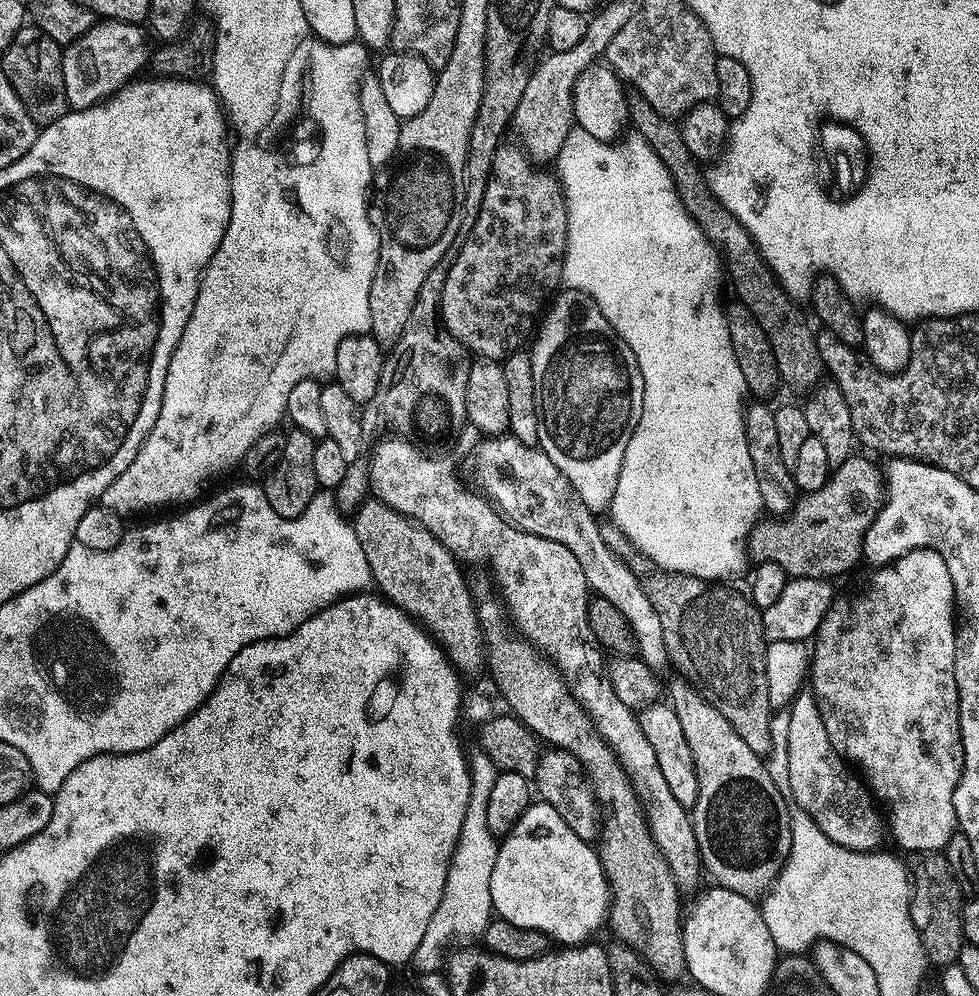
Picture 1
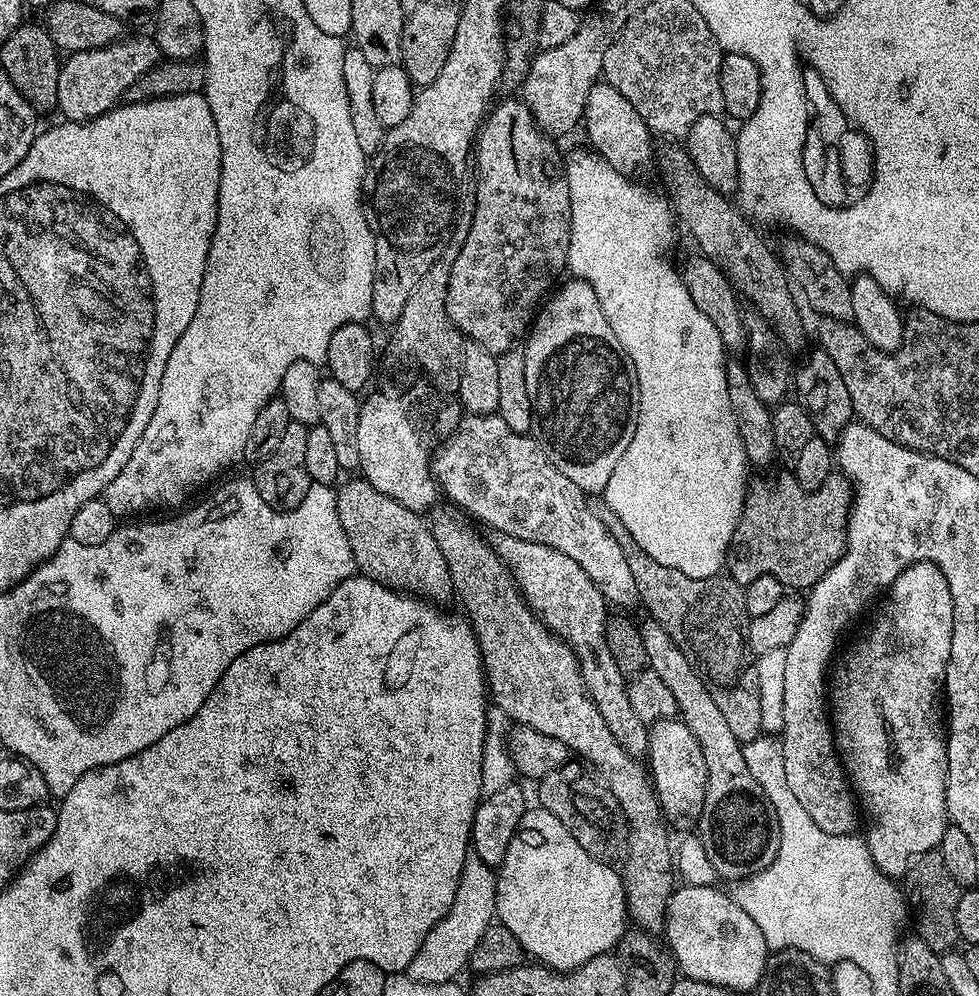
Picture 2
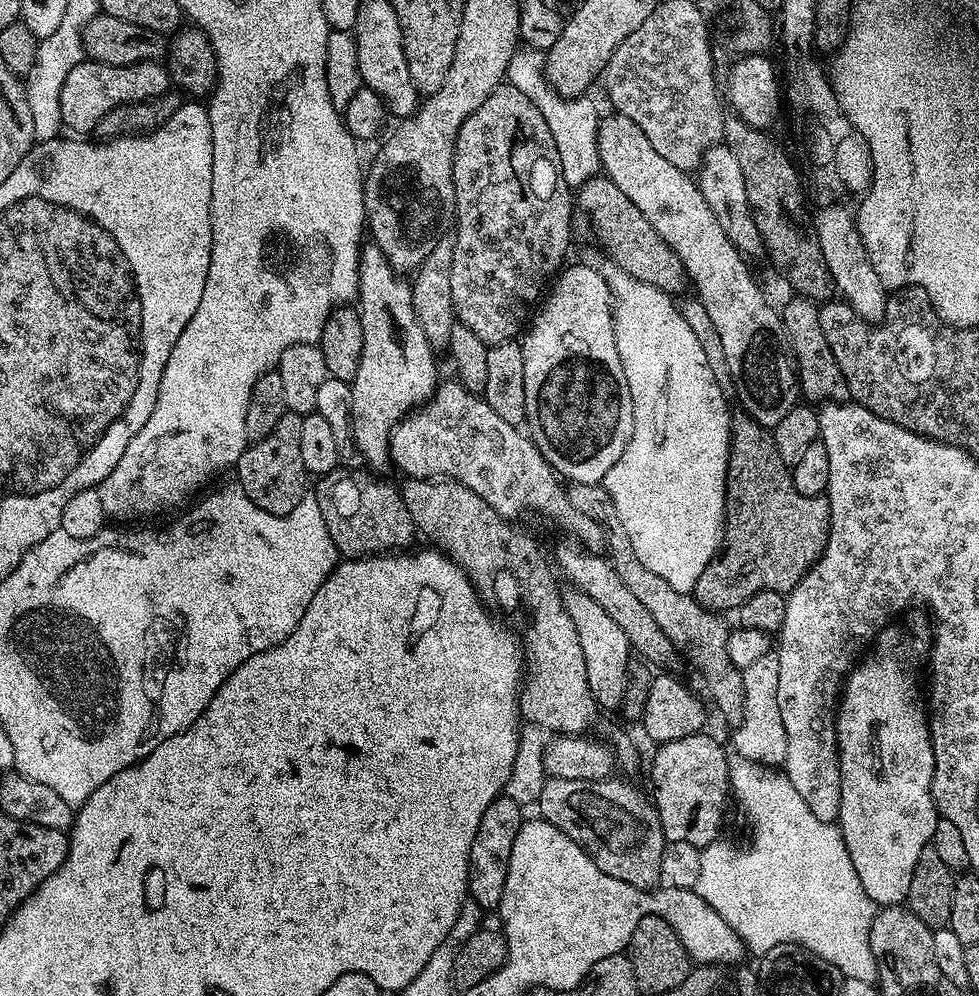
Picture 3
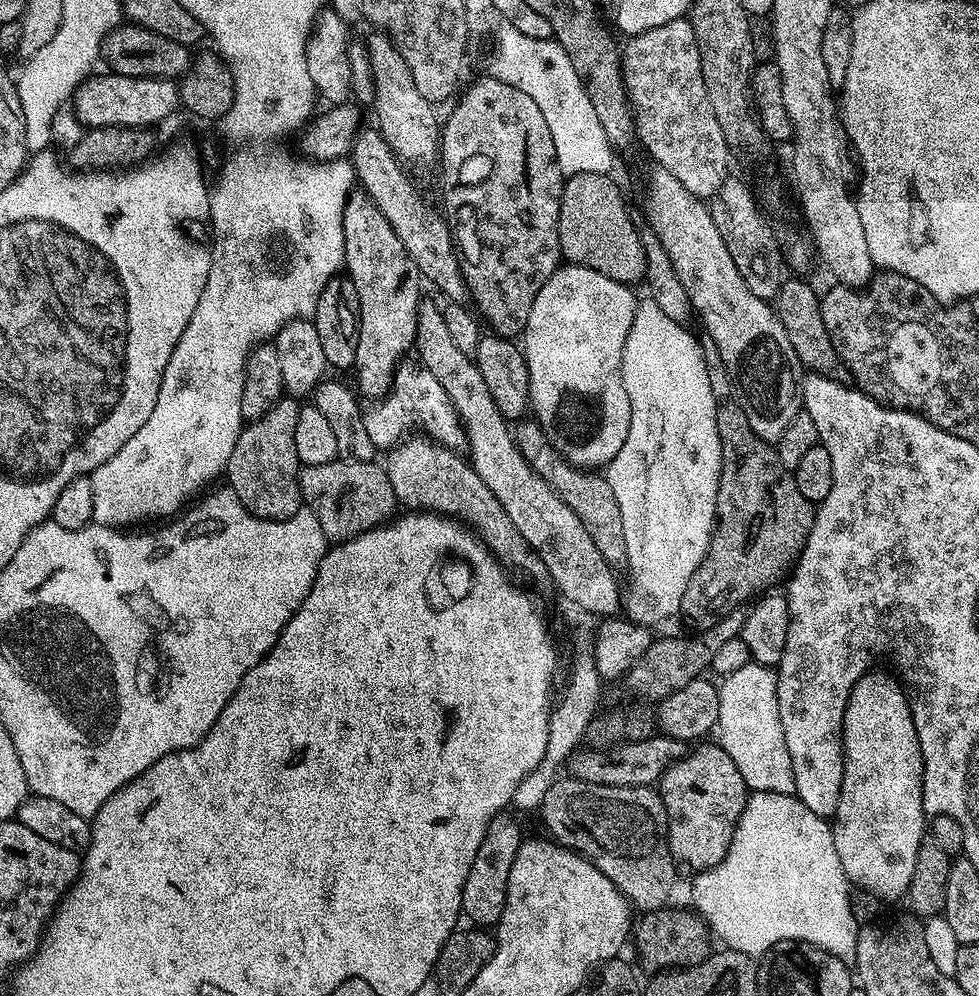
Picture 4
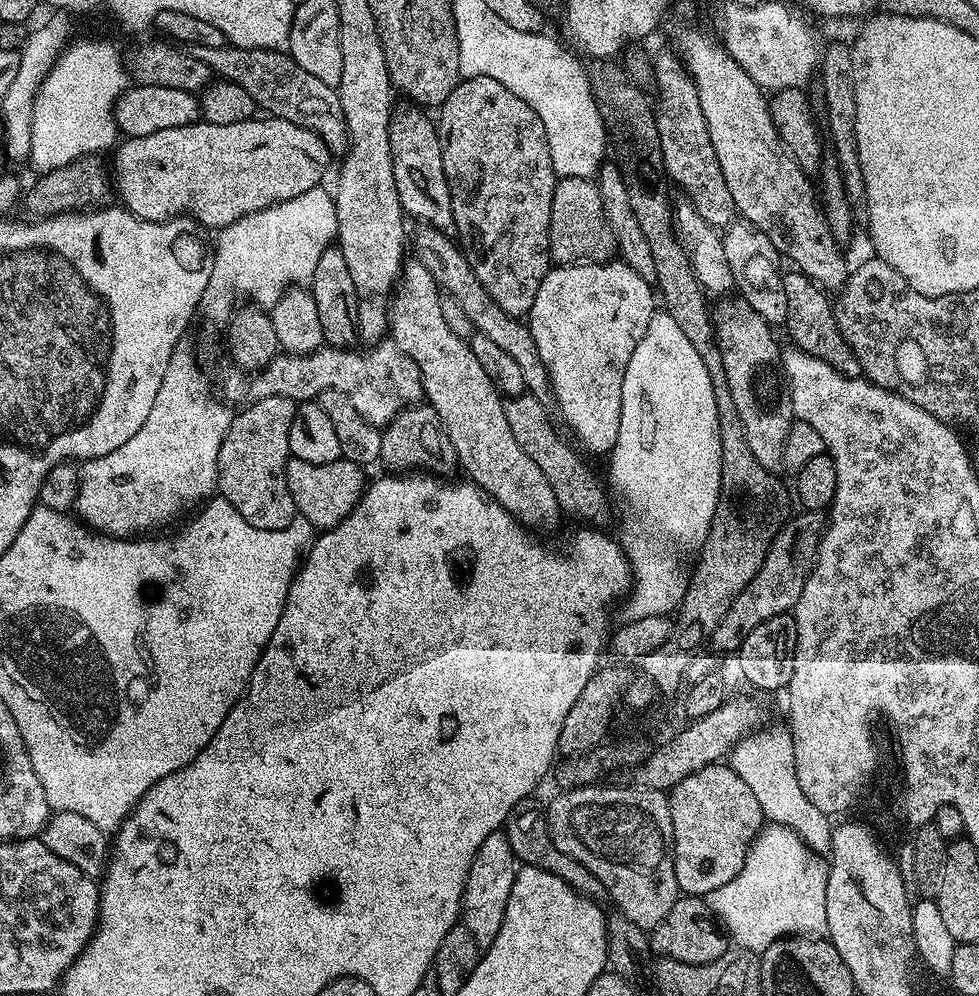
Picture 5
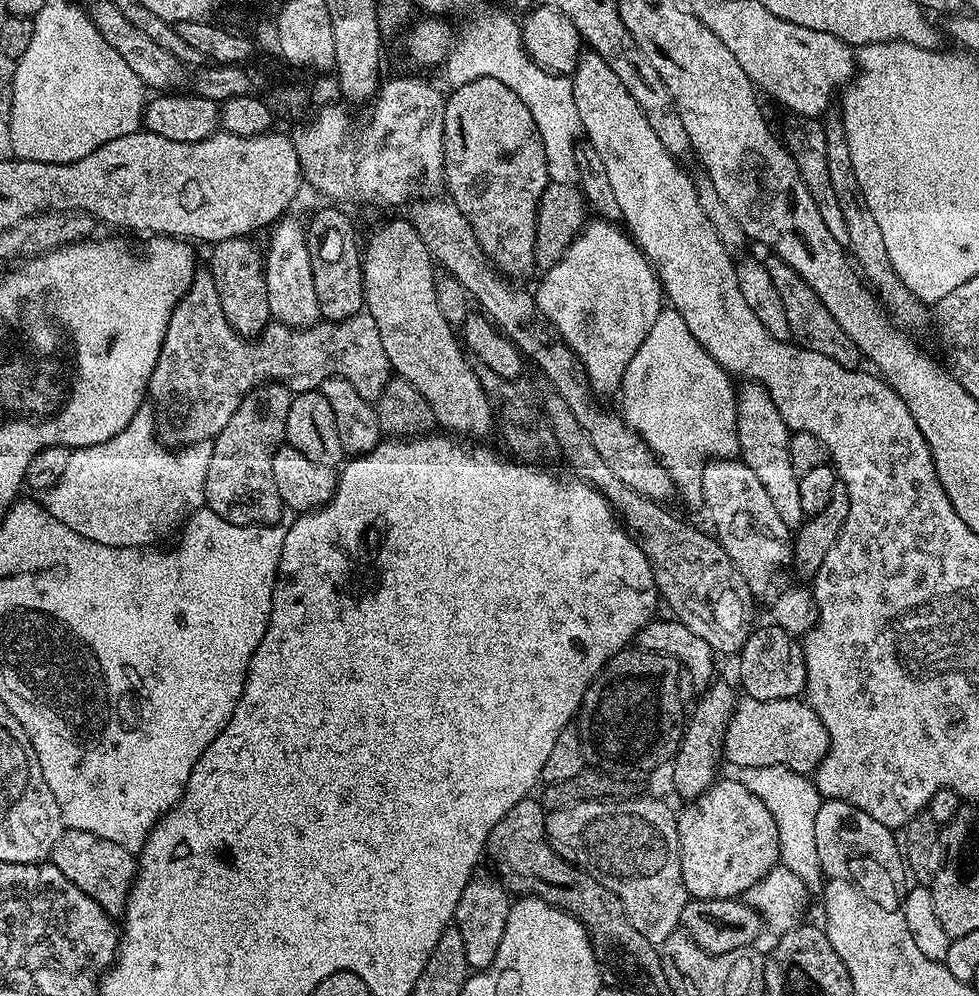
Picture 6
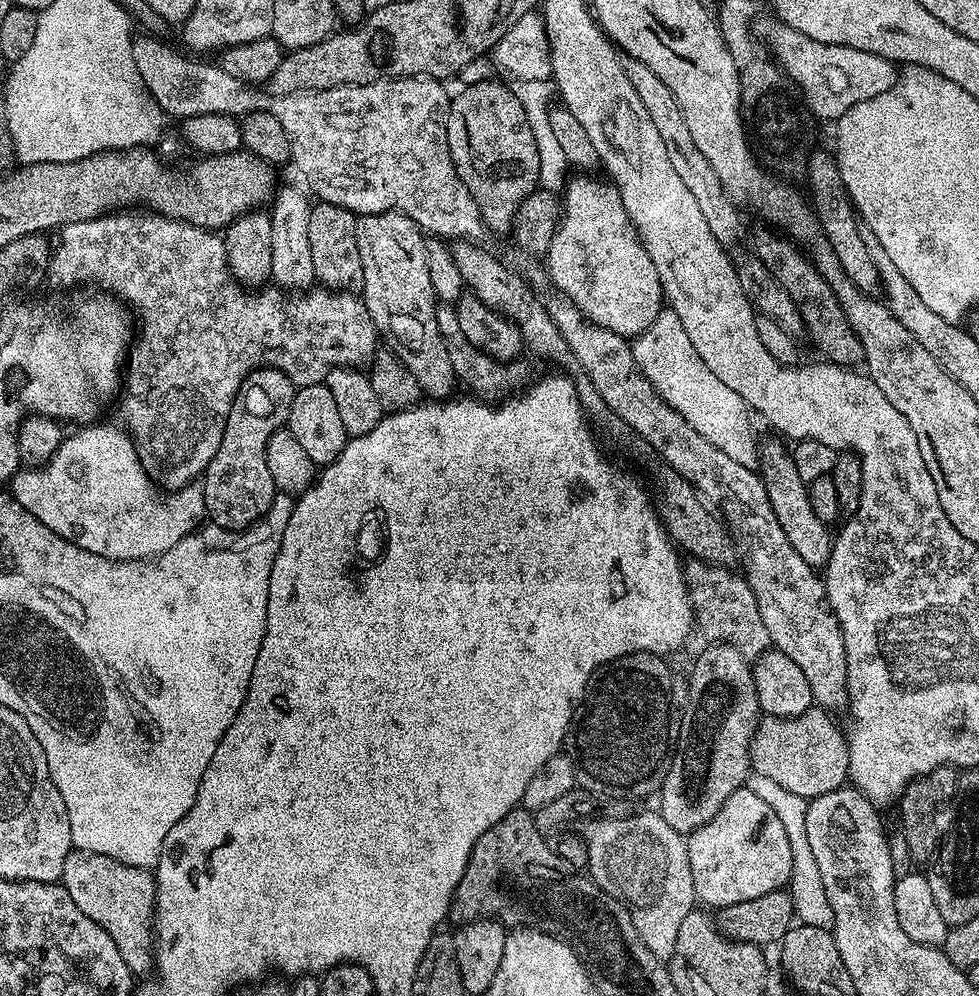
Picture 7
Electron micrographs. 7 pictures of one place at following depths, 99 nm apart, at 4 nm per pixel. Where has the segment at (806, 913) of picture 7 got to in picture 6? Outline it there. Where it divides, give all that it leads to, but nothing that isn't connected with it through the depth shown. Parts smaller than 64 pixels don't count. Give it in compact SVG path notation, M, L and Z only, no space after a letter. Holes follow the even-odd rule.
M780 764L739 769L738 779L742 786L746 786L746 790L750 790L750 794L760 799L766 810L770 810L770 818L774 818L778 826L779 863L798 874L809 890L823 889L822 862L818 862L818 841L814 839L814 822L818 819L822 797L815 783L807 775Z

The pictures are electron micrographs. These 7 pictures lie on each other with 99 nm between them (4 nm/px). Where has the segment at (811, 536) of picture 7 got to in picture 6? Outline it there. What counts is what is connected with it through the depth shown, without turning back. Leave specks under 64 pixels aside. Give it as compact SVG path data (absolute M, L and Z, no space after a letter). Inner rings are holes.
M755 382L741 384L744 385L739 385L736 393L739 459L743 460L746 466L750 466L750 470L754 470L754 475L758 482L762 482L766 494L770 494L770 502L774 502L774 510L778 510L778 518L782 518L788 528L796 530L804 524L806 517L798 495L798 477L790 462L790 430L782 414L778 414L778 406L774 406L774 398L770 398L764 385Z

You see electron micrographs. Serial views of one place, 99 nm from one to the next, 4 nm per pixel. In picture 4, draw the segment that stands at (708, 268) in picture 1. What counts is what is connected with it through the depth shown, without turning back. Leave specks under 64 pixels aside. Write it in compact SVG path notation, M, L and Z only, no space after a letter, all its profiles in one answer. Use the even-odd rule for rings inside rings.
M651 302L641 303L634 314L634 326L630 326L630 334L626 334L626 346L622 354L622 378L626 386L626 394L630 398L630 430L626 434L626 442L622 450L606 465L606 478L610 482L610 490L614 490L614 499L618 501L618 510L622 518L622 534L626 538L626 569L636 583L636 592L625 591L622 596L622 608L627 619L635 624L655 625L655 620L664 620L667 616L676 616L680 611L682 594L686 594L686 582L690 582L690 574L700 568L702 558L708 549L712 537L712 525L716 523L716 499L718 498L718 482L722 466L722 446L718 438L718 422L716 421L716 403L710 390L710 378L704 361L704 351L700 348L699 339L687 332L685 325L674 318L666 318L662 310Z

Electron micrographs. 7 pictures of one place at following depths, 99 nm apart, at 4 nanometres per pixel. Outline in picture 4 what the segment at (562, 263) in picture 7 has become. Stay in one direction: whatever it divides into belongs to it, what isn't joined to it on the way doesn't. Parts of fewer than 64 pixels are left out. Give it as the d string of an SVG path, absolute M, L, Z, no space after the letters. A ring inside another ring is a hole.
M568 264L556 269L546 286L538 290L538 298L534 298L534 306L530 306L530 318L526 318L526 326L522 333L522 351L526 358L526 366L530 374L530 394L528 403L531 415L542 426L546 438L550 438L552 448L567 458L569 464L585 470L603 469L626 442L626 434L630 430L630 398L626 394L626 386L622 378L622 354L626 346L626 334L630 334L630 326L634 326L634 314L638 307L638 299L631 287L622 282L614 282L614 278L606 278L606 274L598 274L593 268L582 268L579 264Z

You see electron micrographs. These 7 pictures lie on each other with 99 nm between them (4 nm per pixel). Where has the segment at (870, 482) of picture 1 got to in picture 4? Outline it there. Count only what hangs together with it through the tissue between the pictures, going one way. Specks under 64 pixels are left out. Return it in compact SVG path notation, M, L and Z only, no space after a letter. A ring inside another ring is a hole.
M704 334L699 337L699 342L700 348L704 351L710 390L716 403L722 466L716 499L716 523L712 525L712 537L700 568L694 570L694 574L690 574L690 582L686 582L686 594L682 594L679 615L685 616L690 623L697 624L697 629L707 630L726 613L741 607L745 603L743 600L751 601L767 589L764 588L767 584L774 583L779 576L789 575L790 569L800 559L804 543L808 541L808 535L814 526L816 508L806 498L802 498L802 494L798 494L792 472L786 466L782 466L775 447L758 438L758 434L754 434L750 418L746 418L740 401L736 398L736 387L732 385L730 374L726 371L726 362L722 362L722 354L718 354L718 346L714 346L714 338Z

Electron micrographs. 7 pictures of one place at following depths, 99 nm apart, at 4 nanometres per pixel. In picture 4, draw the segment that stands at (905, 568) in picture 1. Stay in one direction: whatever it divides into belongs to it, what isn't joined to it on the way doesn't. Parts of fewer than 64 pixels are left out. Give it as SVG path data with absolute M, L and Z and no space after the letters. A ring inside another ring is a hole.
M868 671L852 687L846 702L842 733L844 773L840 779L836 814L830 823L834 850L838 850L838 862L842 862L842 870L849 881L857 881L866 891L892 900L907 893L910 878L914 878L918 846L926 838L926 813L922 802L924 763L905 689L895 679L884 680L883 674L876 671Z

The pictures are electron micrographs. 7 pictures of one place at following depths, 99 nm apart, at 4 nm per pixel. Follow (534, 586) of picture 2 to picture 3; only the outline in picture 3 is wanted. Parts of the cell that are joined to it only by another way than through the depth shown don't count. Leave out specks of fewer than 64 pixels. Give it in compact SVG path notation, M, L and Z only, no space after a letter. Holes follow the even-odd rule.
M579 590L571 591L563 593L564 605L572 621L576 623L578 642L582 642L582 654L586 654L586 674L592 696L601 709L619 709L626 694L628 661L633 659L633 646L626 638L622 626L618 626L618 622L614 622L614 618L610 618L610 614L606 614L606 610L598 606L598 602L594 602L594 598Z

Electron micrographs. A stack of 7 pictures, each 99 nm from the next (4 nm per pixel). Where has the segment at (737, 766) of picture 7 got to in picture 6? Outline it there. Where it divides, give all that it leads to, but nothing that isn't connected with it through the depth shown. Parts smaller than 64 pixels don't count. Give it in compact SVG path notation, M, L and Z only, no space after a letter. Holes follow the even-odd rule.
M716 682L703 689L701 696L704 697L700 696L695 701L696 709L693 712L691 709L690 715L687 717L684 737L681 738L680 748L676 751L670 764L672 784L676 787L677 794L681 796L681 801L697 800L707 788L712 787L717 779L716 767L722 764L724 731L728 728L732 712L738 703L738 692L735 687L733 688L728 684Z

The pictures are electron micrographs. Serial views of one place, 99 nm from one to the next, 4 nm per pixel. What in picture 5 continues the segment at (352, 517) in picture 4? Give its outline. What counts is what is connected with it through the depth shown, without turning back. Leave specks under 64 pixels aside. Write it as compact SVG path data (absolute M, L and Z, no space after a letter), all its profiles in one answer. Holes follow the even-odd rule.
M292 456L286 466L286 486L290 486L290 496L301 519L310 521L315 529L334 530L346 517L351 516L360 500L366 487L363 472L361 465L343 458L316 464Z

